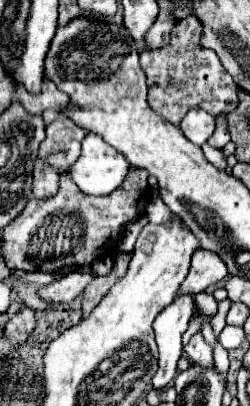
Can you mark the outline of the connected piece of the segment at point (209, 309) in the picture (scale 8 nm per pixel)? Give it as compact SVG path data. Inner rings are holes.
M201 292L195 296L195 303L200 309L201 315L216 315L218 311L218 302L213 295Z

